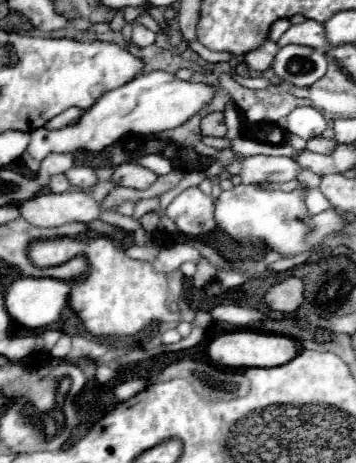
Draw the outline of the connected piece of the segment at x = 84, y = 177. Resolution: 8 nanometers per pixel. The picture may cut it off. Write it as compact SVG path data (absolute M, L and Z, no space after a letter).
M71 167L71 169L65 173L65 177L69 179L71 185L77 185L77 187L81 187L81 189L87 189L87 187L91 187L91 185L97 183L94 169L90 167Z

